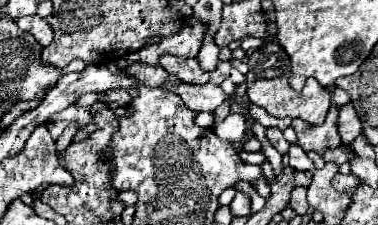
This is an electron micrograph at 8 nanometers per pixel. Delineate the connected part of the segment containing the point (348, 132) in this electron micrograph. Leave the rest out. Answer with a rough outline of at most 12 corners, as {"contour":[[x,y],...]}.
{"contour":[[351,103],[339,109],[337,129],[345,145],[361,135]]}

